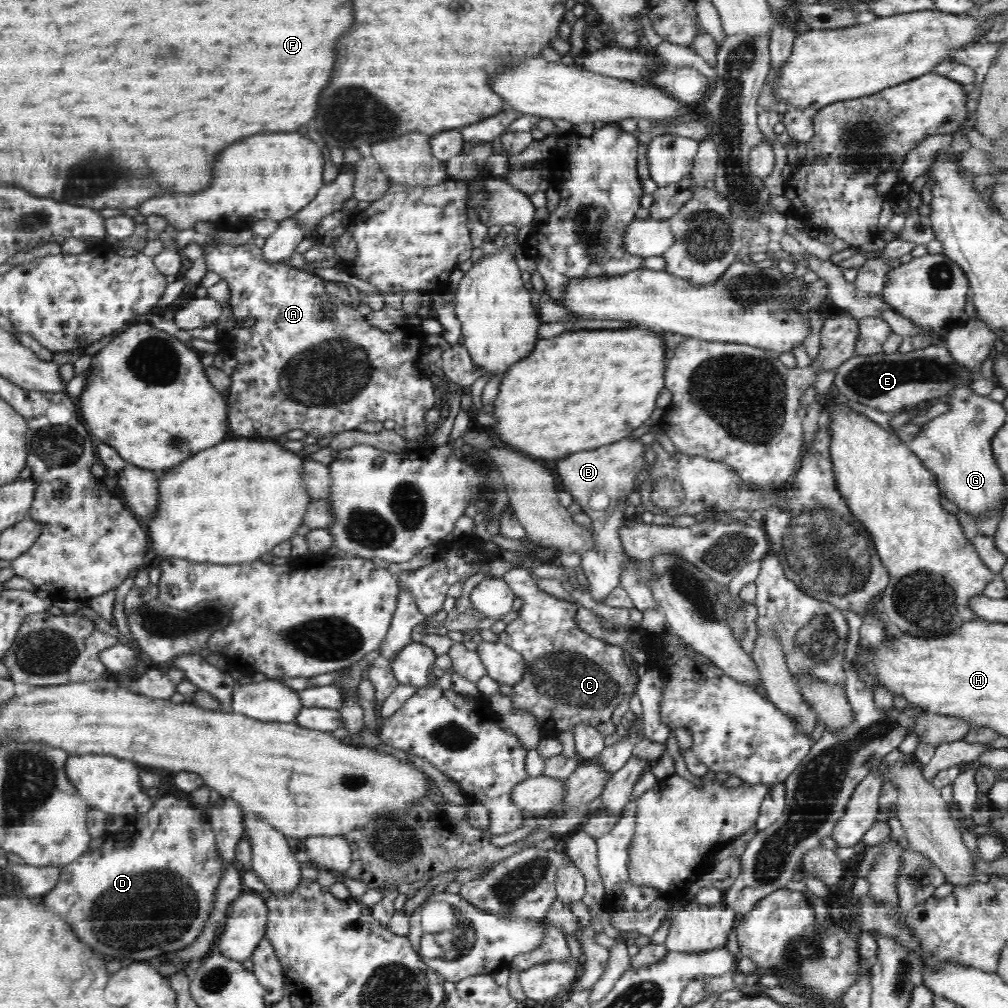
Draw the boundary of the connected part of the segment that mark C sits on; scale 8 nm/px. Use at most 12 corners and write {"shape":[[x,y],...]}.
{"shape":[[530,565],[503,574],[522,612],[498,634],[525,665],[511,713],[604,738],[625,698],[623,649]]}

